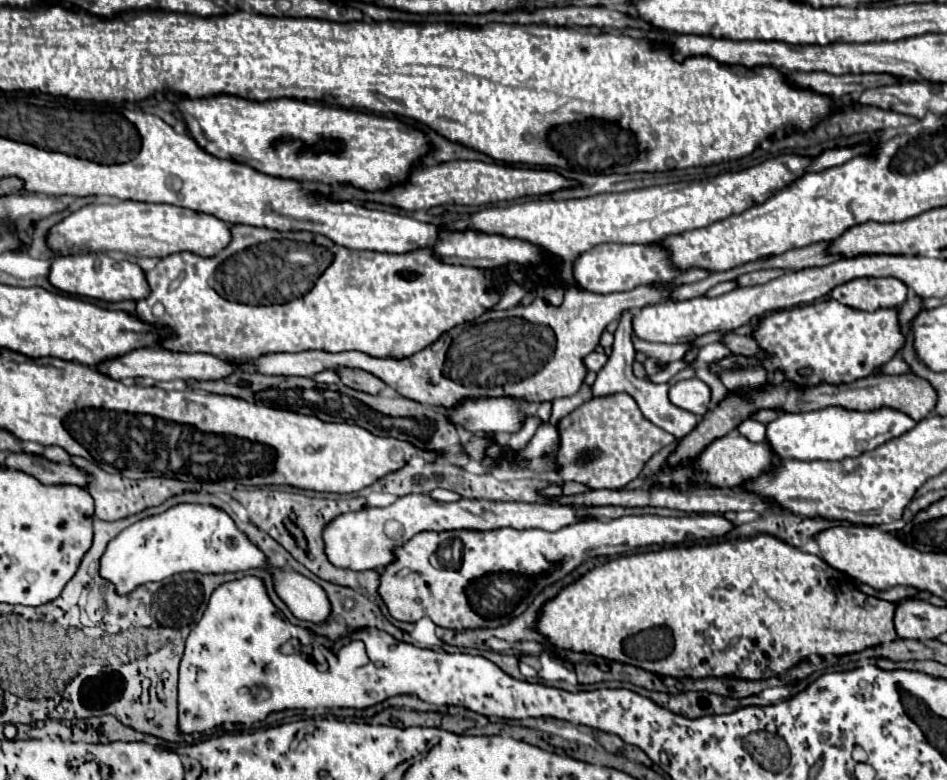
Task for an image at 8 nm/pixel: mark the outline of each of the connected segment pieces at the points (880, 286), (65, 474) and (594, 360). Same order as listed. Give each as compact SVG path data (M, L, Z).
M855 278L831 290L837 302L865 312L897 308L907 300L909 288L897 278Z
M9 454L5 458L5 466L11 470L23 470L31 474L39 482L51 484L75 484L87 490L87 474L71 464L55 464L47 458L37 458L29 454Z
M603 350L591 352L591 354L585 358L585 366L587 366L589 370L593 370L593 372L599 372L599 370L605 366L605 362L607 362L607 354L605 354Z

